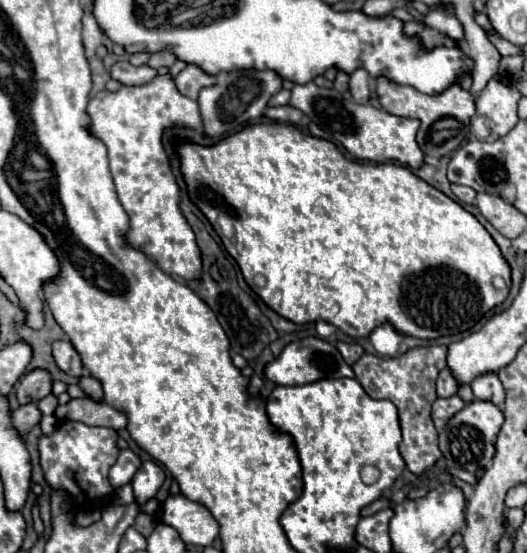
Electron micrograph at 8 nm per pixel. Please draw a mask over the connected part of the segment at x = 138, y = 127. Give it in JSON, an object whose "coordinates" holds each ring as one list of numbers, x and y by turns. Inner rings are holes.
{"coordinates":[[165,74,165,76,155,76,155,80,145,86,121,86,119,92,107,92,107,90,99,92,95,98,89,100,87,116,89,116,91,136,99,138,109,150,109,166,111,166,111,174,115,180,117,198,129,216,129,230,125,234,125,244,143,252,169,276,177,276,183,280,199,280,201,278,201,250,195,242,195,234,189,222,181,214,181,208,179,208,181,188,171,170,171,162,161,140,165,128,173,128,173,126,193,128,193,130,201,128,197,102,183,96,175,88,175,82,171,80,171,76]]}

